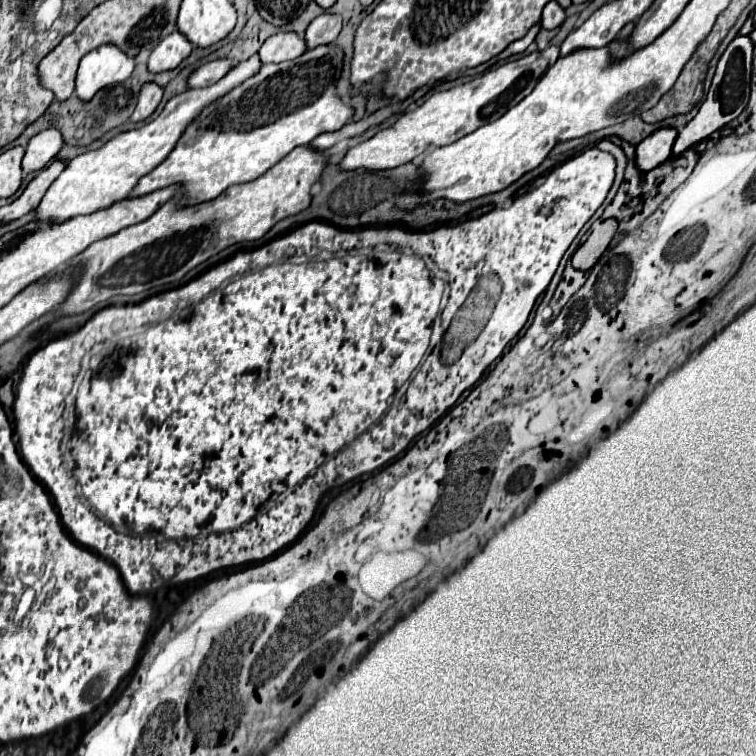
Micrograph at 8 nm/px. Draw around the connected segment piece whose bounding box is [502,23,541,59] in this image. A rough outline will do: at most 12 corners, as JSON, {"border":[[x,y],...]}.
{"border":[[541,24],[534,25],[526,37],[510,43],[502,51],[502,59],[526,51],[534,41]]}

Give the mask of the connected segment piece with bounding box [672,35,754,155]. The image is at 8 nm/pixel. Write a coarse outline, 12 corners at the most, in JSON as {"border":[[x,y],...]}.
{"border":[[738,35],[716,65],[704,103],[678,133],[674,155],[746,109],[750,35]]}

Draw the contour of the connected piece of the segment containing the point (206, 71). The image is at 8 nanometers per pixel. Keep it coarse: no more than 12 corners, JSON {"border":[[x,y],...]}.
{"border":[[230,59],[200,65],[188,75],[188,87],[214,85],[232,69]]}

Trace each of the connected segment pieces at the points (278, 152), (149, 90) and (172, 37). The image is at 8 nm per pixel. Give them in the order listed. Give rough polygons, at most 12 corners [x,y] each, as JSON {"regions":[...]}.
{"regions":[[[342,47],[264,65],[130,195],[254,181],[354,115]],[[144,83],[130,121],[150,117],[164,89]],[[172,31],[152,49],[152,73],[174,69],[192,51],[182,33]]]}

